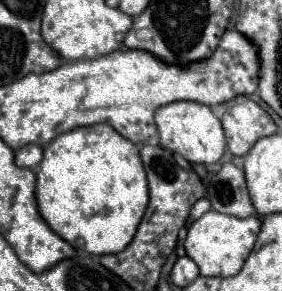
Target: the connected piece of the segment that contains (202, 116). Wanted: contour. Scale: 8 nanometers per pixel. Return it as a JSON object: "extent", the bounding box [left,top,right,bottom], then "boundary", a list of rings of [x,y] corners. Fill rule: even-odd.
{"extent":[155,101,225,163],"boundary":[[[175,101],[169,105],[163,105],[155,113],[155,123],[159,129],[159,143],[183,155],[189,163],[215,163],[221,159],[225,151],[225,133],[221,127],[221,121],[213,115],[213,111],[197,101]]]}

